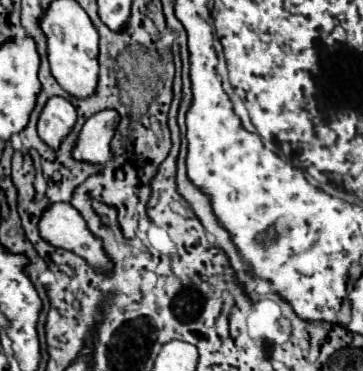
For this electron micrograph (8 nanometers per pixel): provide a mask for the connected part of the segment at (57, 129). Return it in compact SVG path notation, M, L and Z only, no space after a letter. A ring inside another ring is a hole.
M62 97L48 99L38 119L38 135L50 149L56 151L60 143L66 139L66 135L72 131L74 123L76 123L76 109L72 107L70 101Z

